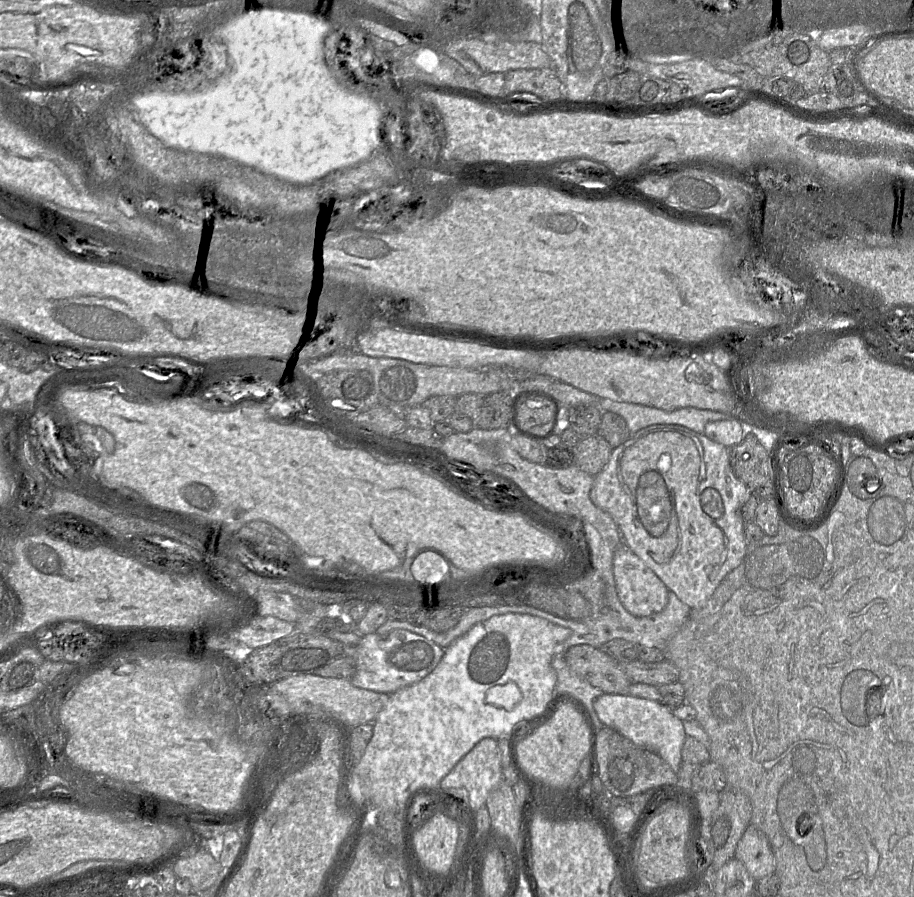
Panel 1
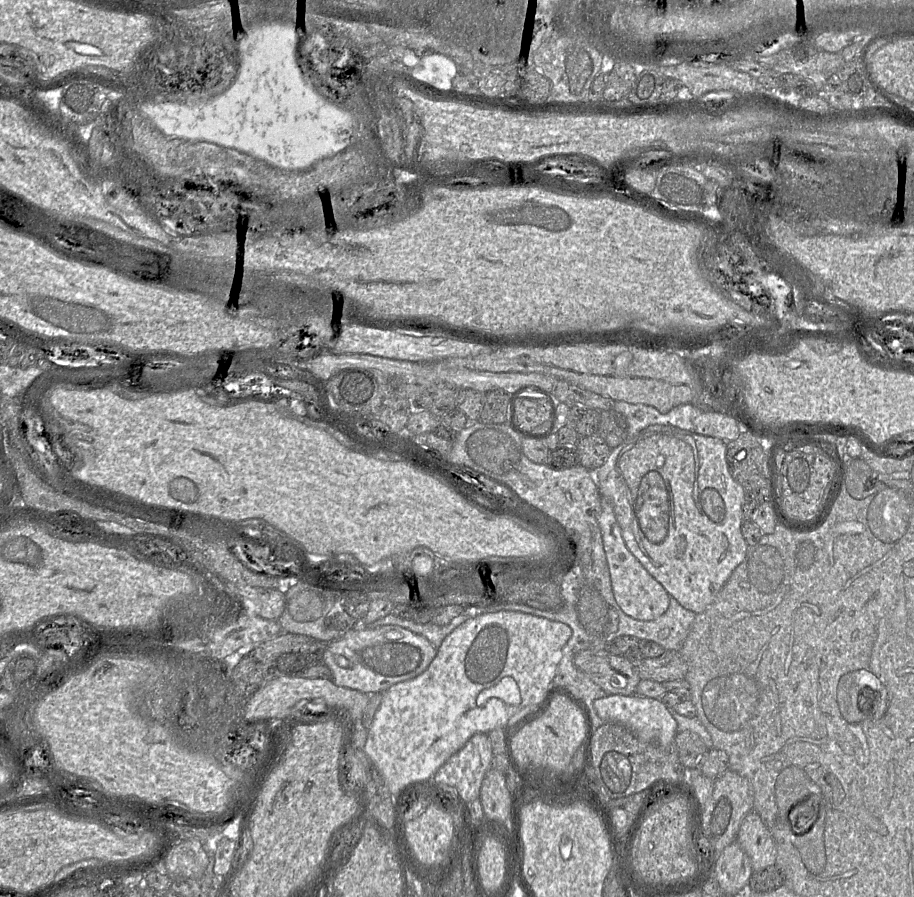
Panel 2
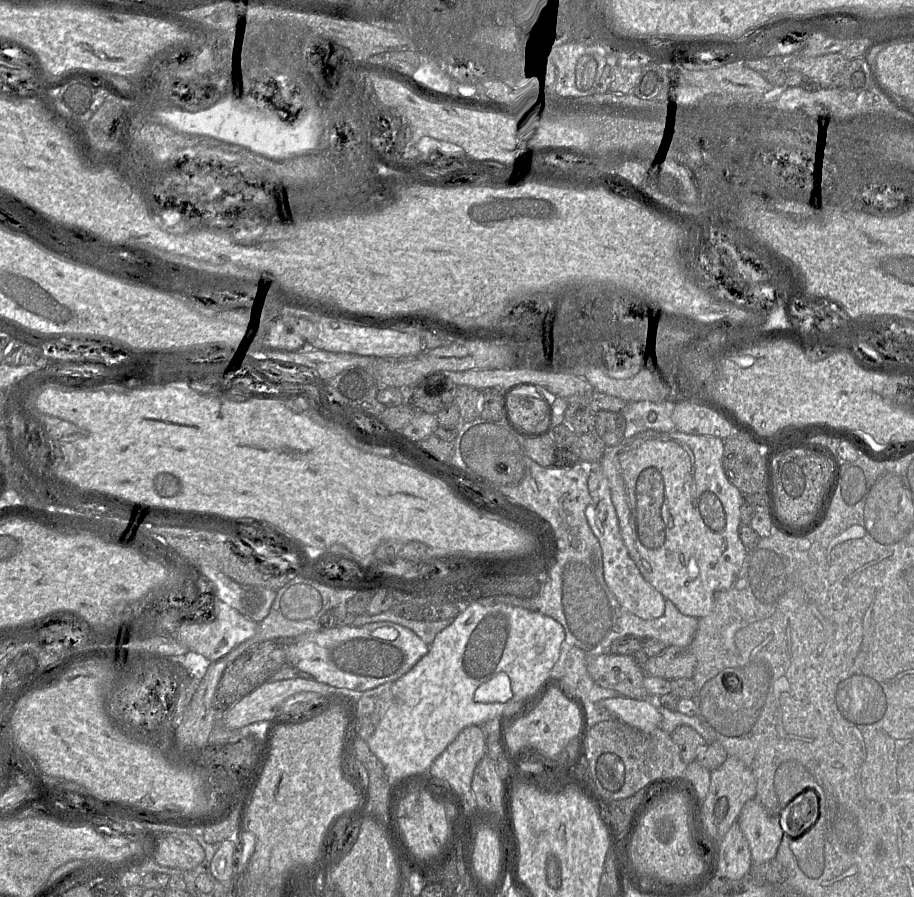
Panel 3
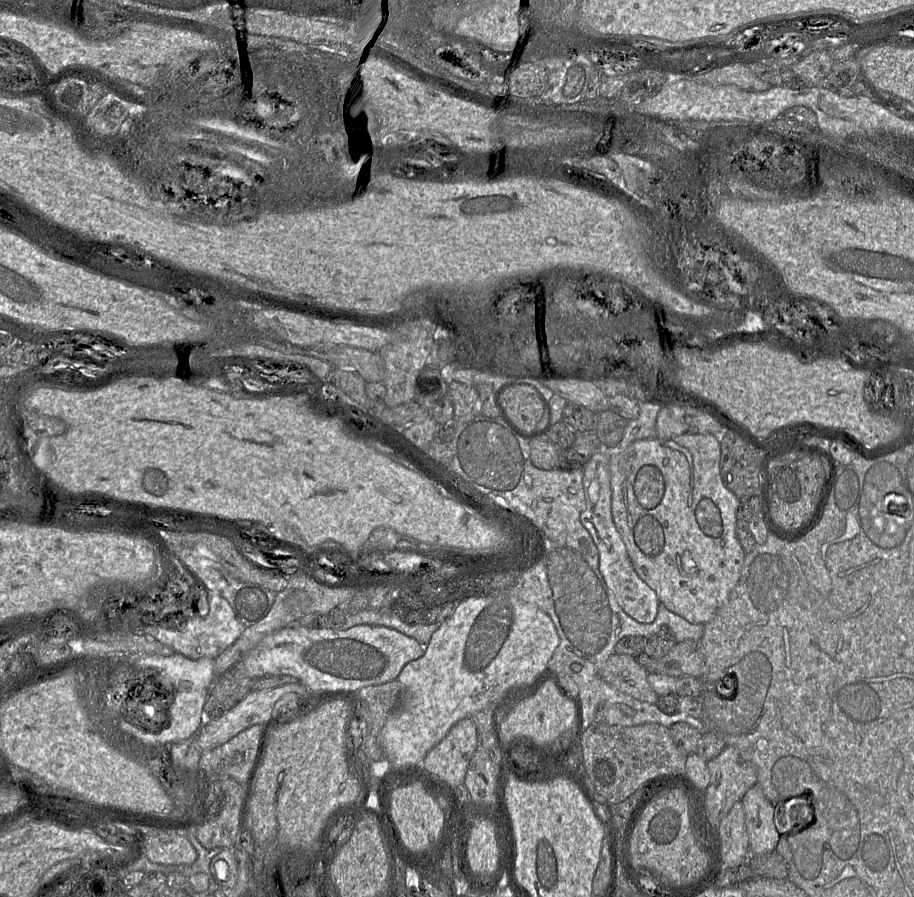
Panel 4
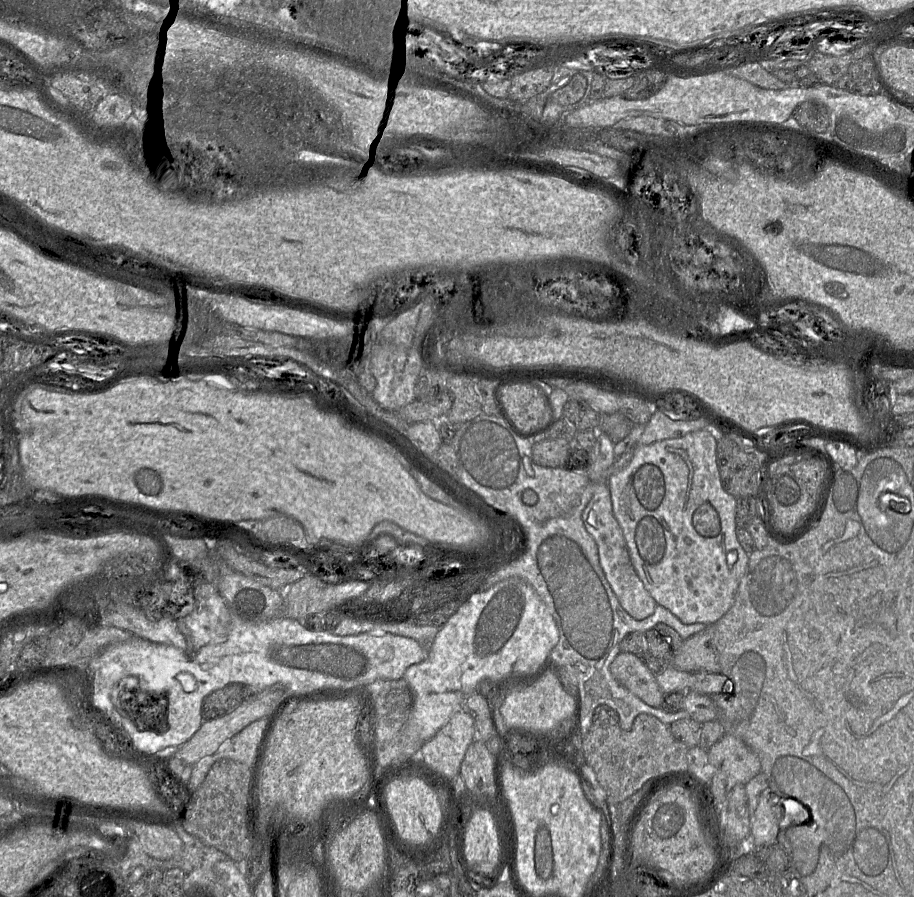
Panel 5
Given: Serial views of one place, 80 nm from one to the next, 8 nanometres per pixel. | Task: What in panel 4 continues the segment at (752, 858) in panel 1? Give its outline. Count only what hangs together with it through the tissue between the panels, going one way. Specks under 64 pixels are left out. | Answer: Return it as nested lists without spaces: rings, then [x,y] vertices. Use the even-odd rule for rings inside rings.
[[[756,783],[742,798],[746,828],[749,834],[750,854],[760,855],[776,849],[780,835],[792,829],[791,819],[780,819],[775,825],[775,806]]]

